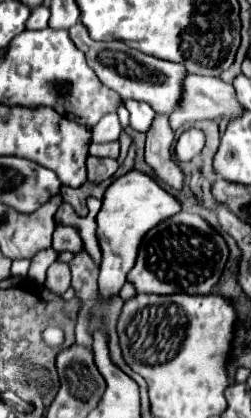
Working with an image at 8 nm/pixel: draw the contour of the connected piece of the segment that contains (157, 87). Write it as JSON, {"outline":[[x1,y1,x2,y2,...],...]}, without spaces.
{"outline":[[76,23,68,33,74,45,80,51,84,51,86,61,94,69,94,73,98,73,98,79,106,87,116,91,122,99,144,101,158,115,170,115,174,109,178,109,178,101,182,101,184,95,184,79,186,79,184,65,144,55,142,51,122,45,120,41,92,41,80,23]]}

